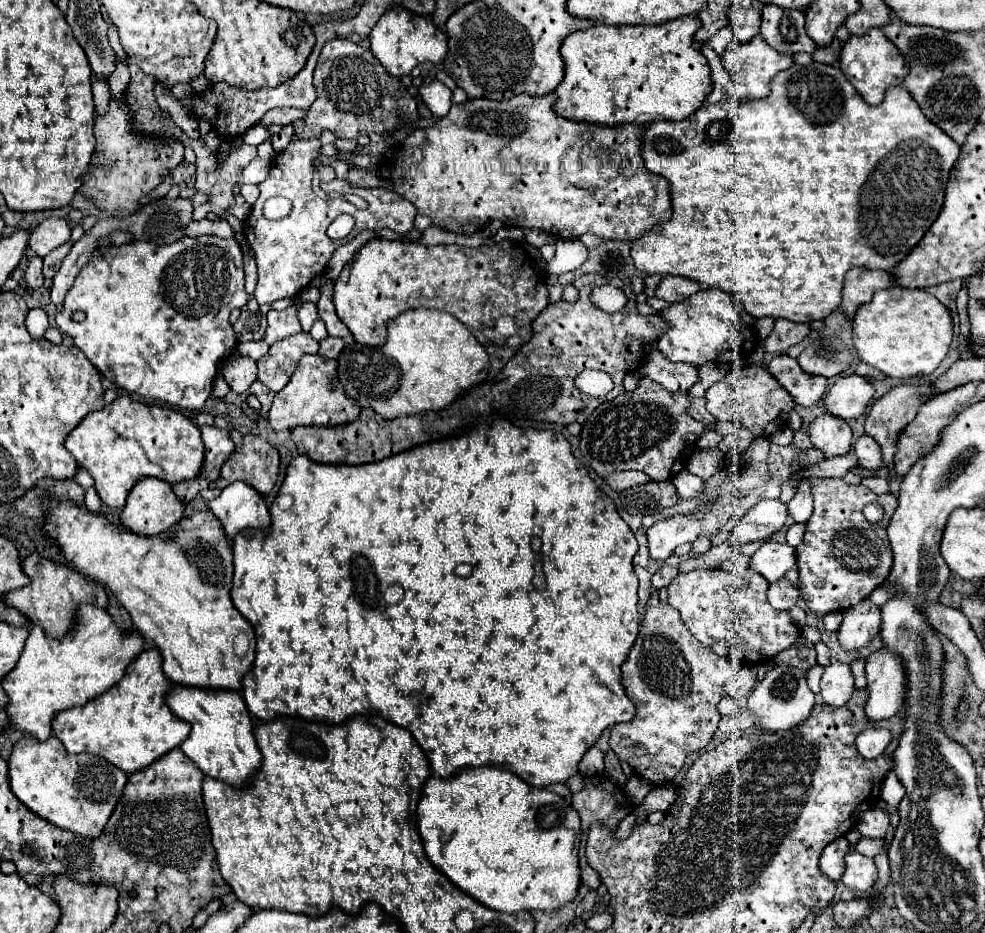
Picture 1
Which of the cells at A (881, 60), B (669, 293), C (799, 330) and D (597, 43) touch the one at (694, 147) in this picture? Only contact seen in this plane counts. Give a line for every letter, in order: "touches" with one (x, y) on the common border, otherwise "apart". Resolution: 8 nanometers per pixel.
A: touches (860, 94)
B: touches (685, 277)
C: touches (798, 322)
D: touches (677, 120)

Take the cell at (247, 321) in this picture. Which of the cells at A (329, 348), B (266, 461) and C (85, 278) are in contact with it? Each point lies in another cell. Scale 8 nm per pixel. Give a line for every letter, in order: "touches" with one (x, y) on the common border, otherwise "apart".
A: apart
B: apart
C: touches (234, 333)

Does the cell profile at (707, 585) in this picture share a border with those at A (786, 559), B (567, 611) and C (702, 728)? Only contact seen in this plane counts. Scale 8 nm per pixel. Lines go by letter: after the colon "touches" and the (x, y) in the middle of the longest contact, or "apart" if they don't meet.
A: touches (760, 575)
B: apart
C: touches (686, 626)

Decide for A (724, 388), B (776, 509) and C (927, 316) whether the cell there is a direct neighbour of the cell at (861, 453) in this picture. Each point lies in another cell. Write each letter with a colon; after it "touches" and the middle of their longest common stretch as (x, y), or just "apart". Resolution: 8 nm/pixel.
A: apart
B: apart
C: apart

